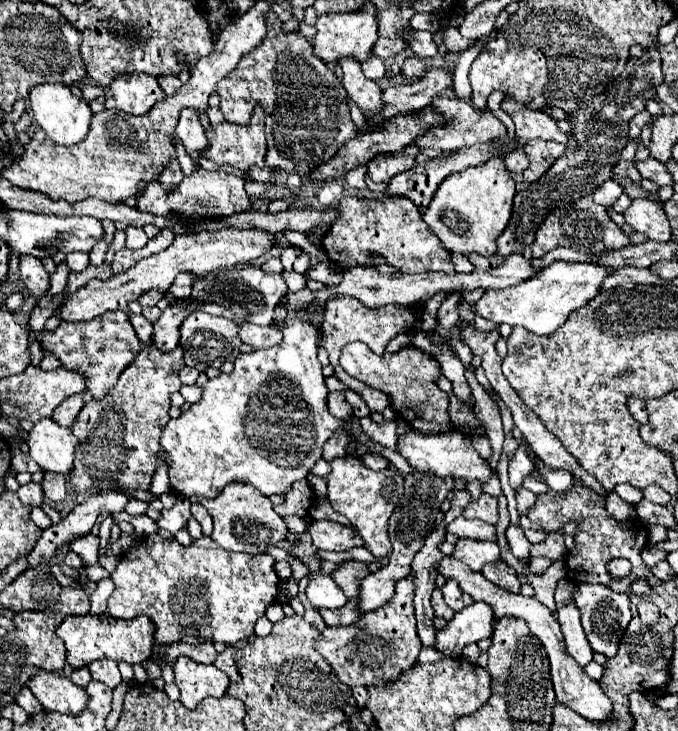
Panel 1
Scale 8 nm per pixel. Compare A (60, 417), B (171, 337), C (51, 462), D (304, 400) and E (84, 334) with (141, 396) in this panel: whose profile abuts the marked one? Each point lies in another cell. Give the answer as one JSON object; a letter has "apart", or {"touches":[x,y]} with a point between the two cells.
{"A":{"touches":[79,412]},"B":{"touches":[161,350]},"C":{"touches":[74,449]},"D":{"touches":[161,435]},"E":{"touches":[119,376]}}

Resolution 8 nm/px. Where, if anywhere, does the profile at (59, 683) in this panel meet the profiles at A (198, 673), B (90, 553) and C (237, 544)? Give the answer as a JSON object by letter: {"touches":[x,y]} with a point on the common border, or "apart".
{"A":"apart","B":"apart","C":"apart"}

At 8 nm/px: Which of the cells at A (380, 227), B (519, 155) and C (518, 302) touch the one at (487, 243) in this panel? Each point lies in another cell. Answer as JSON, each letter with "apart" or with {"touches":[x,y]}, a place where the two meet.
{"A":{"touches":[435,234]},"B":{"touches":[504,165]},"C":"apart"}

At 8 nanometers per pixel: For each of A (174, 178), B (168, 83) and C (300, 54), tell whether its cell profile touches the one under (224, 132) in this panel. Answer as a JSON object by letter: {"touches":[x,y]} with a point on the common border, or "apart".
{"A":"apart","B":"apart","C":{"touches":[249,125]}}

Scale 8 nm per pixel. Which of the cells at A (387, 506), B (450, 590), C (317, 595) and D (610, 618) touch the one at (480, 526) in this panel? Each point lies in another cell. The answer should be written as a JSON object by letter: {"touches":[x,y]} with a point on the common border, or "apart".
{"A":"apart","B":"apart","C":"apart","D":"apart"}

